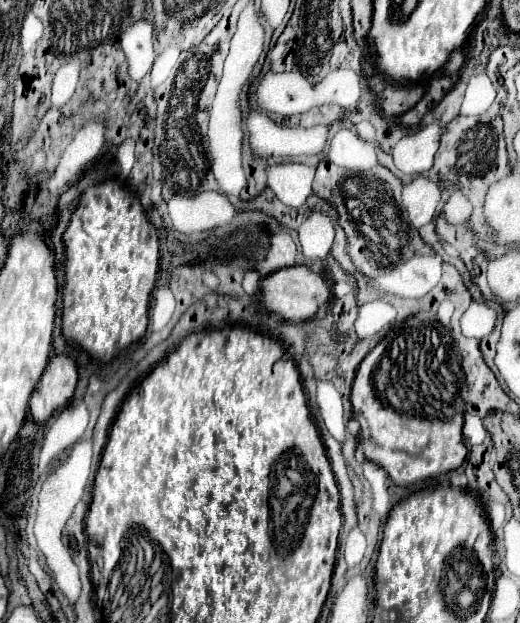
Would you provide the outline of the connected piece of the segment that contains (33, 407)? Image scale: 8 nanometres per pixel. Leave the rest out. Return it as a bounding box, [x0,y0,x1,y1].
[30,355,78,423]

